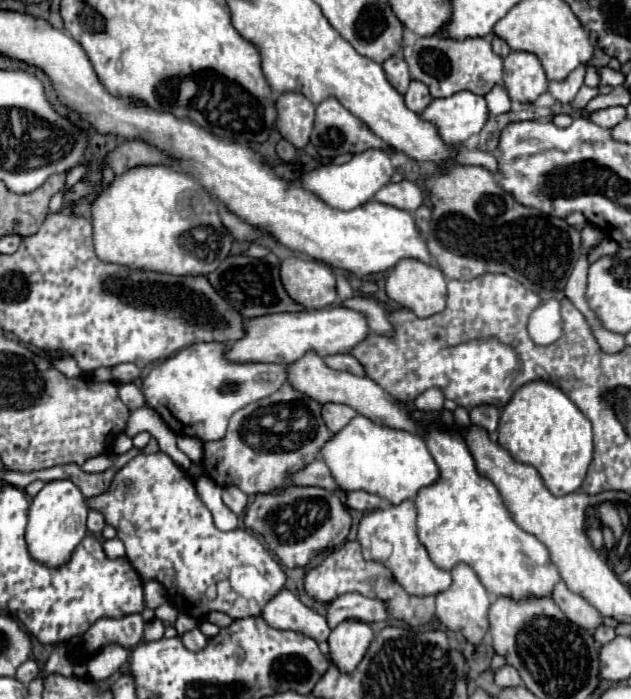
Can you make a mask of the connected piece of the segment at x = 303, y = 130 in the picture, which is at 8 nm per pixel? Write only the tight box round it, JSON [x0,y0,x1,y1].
[277,93,315,151]

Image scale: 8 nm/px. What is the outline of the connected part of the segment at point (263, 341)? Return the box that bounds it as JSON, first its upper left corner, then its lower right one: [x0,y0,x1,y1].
[227,307,369,365]

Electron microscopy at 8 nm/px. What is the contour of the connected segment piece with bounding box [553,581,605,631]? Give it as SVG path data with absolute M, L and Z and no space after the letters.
M563 581L555 587L553 601L559 605L559 609L567 615L569 621L573 621L575 625L587 631L595 631L597 627L603 625L605 617L593 605L589 605L583 597L579 597L577 593L571 593Z

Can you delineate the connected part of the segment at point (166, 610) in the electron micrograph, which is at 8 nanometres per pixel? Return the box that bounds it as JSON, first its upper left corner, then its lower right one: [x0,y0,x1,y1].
[155,603,177,623]

